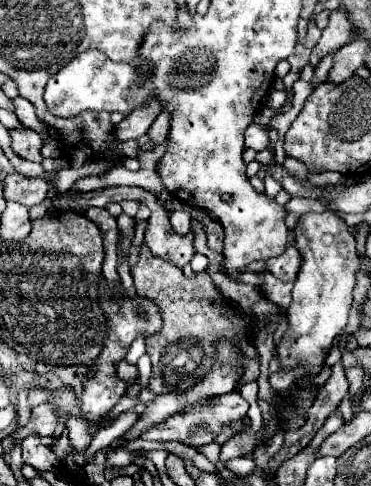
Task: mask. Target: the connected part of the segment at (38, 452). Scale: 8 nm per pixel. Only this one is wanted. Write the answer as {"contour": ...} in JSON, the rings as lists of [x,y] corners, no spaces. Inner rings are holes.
{"contour":[[[30,434],[20,444],[22,444],[22,460],[34,466],[36,470],[52,470],[54,466],[58,466],[56,454],[42,436]]]}

